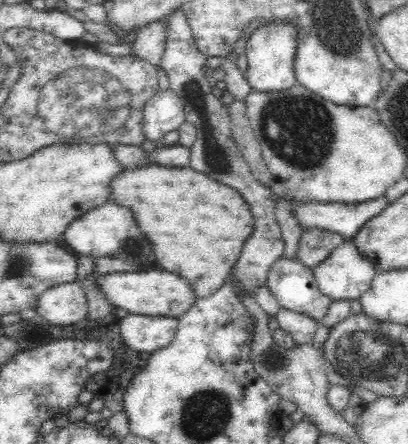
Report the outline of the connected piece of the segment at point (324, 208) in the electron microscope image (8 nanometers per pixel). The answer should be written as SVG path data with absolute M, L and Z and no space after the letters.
M384 195L364 203L322 203L318 201L296 201L284 199L295 215L298 225L304 229L319 228L340 233L345 239L354 236L364 222L380 215L389 202Z

